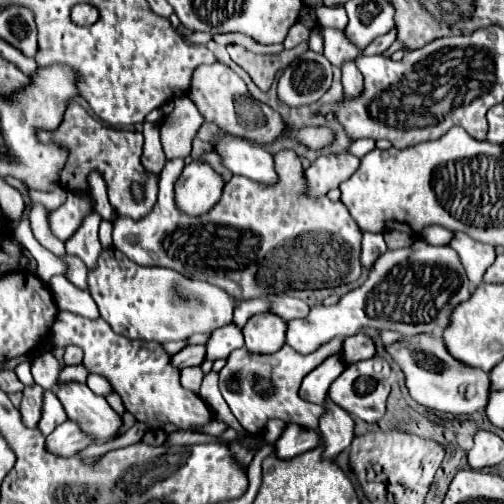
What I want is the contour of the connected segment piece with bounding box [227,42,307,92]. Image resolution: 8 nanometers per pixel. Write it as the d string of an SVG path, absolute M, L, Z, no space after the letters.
M301 42L299 46L295 46L293 50L283 50L279 54L253 54L249 50L245 50L243 46L227 46L227 52L231 56L231 60L235 64L239 64L249 76L251 80L259 86L261 92L267 92L277 76L279 70L287 68L287 64L297 58L299 54L303 54L307 50L307 44Z

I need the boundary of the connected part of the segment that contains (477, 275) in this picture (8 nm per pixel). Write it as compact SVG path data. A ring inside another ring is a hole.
M457 232L449 244L461 258L465 272L469 276L469 280L473 282L473 286L481 284L481 278L485 274L485 270L495 262L497 252L495 246L491 244L483 244L477 240L471 240L467 234Z

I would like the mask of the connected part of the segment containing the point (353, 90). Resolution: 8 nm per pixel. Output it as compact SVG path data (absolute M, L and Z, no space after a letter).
M347 62L343 66L343 80L341 82L343 82L345 100L353 100L353 98L359 98L363 94L363 76L355 68L355 62Z

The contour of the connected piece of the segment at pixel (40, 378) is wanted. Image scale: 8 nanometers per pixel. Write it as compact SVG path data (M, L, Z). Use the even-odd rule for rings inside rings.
M51 352L35 358L31 362L31 374L35 378L35 384L39 384L45 390L53 390L57 384L57 374L59 374L61 366L59 362L53 358Z

